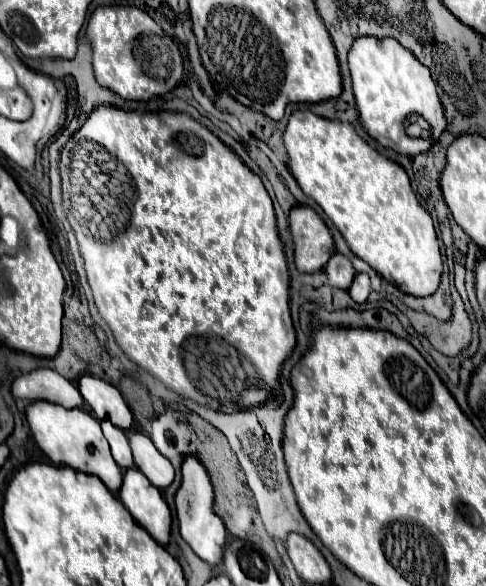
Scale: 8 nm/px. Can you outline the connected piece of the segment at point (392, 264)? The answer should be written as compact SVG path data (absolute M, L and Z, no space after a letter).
M295 110L291 114L283 134L283 144L289 156L287 166L299 188L323 208L335 228L343 234L351 252L355 252L401 292L411 296L435 294L441 280L441 252L437 246L437 234L429 212L417 202L409 176L399 164L383 158L377 150L363 142L353 126L315 116L309 110Z

